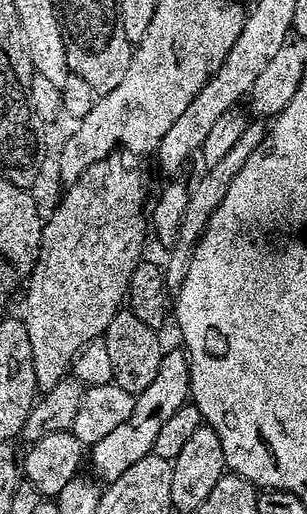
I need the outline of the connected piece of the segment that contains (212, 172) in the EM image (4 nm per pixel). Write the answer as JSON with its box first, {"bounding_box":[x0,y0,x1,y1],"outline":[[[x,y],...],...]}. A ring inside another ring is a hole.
{"bounding_box":[164,120,267,291],"outline":[[[250,120],[246,130],[243,131],[243,135],[239,136],[231,151],[228,151],[227,155],[223,156],[219,163],[203,172],[205,174],[197,182],[192,182],[189,198],[187,199],[187,211],[183,213],[183,223],[179,225],[177,243],[172,246],[170,253],[173,254],[169,257],[169,265],[166,264],[164,266],[165,282],[169,285],[170,290],[176,291],[183,283],[183,279],[187,275],[189,258],[192,257],[197,240],[203,235],[203,231],[207,227],[215,207],[219,207],[219,203],[223,203],[223,195],[227,195],[227,187],[231,187],[235,175],[239,175],[239,171],[243,171],[243,163],[247,163],[247,159],[251,159],[251,154],[255,151],[255,147],[259,147],[259,143],[263,143],[266,132],[267,125],[264,120]]]}

